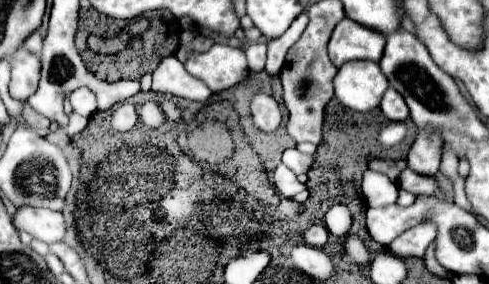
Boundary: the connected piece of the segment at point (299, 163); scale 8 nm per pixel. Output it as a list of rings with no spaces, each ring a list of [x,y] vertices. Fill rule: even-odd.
[[[288,148],[282,154],[282,162],[294,172],[294,174],[302,174],[308,172],[312,166],[312,156],[306,156],[302,152],[298,152],[296,148]]]

